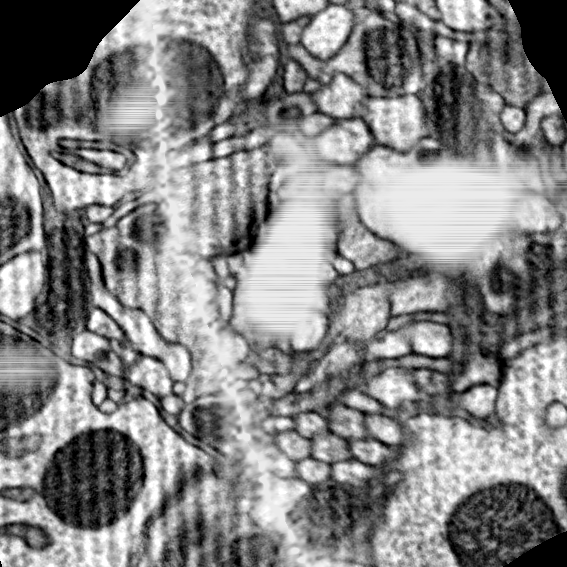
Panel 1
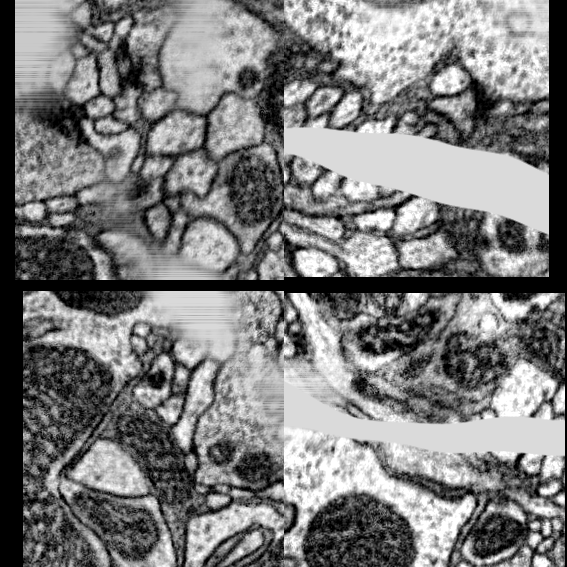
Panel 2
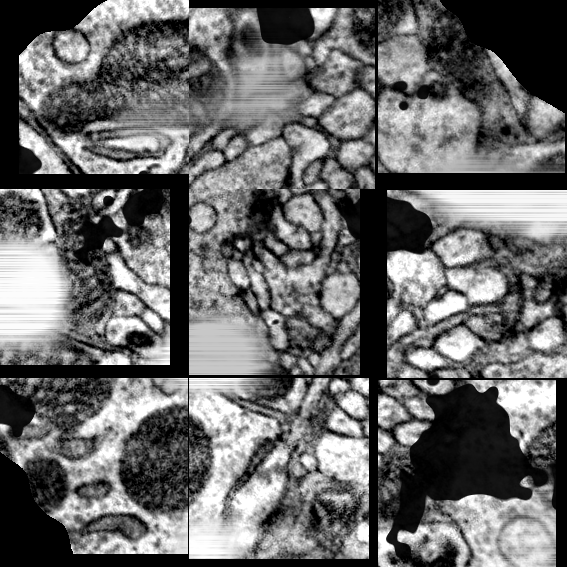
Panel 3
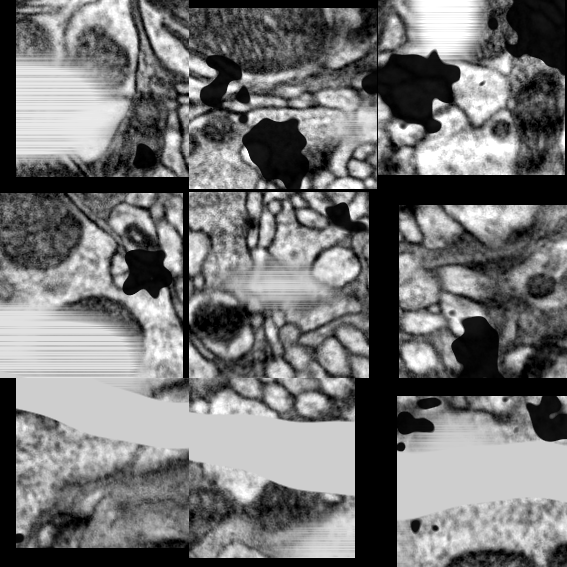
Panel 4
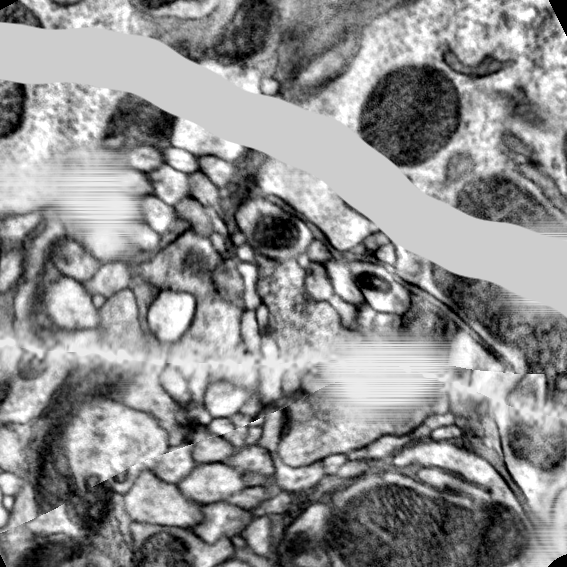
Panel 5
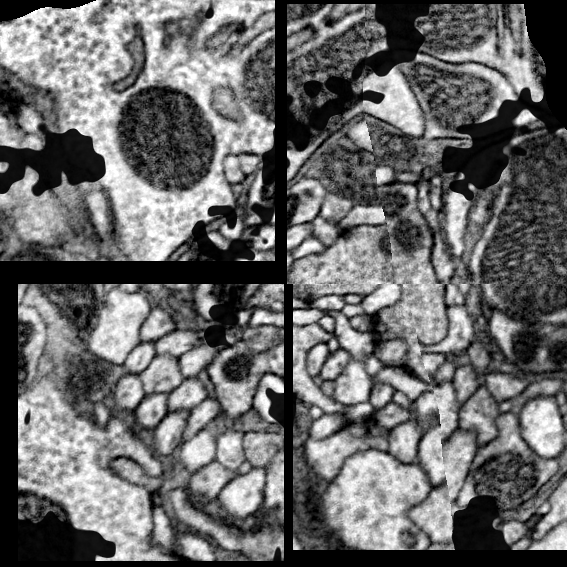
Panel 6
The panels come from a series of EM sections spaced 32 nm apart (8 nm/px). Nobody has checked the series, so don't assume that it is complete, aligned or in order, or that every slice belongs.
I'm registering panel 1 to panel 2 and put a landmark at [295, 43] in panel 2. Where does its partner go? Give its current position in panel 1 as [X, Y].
[368, 518]

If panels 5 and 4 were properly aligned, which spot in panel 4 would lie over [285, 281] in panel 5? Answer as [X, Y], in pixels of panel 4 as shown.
[221, 263]

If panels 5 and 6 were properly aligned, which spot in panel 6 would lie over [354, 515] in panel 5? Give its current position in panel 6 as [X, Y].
[510, 290]

